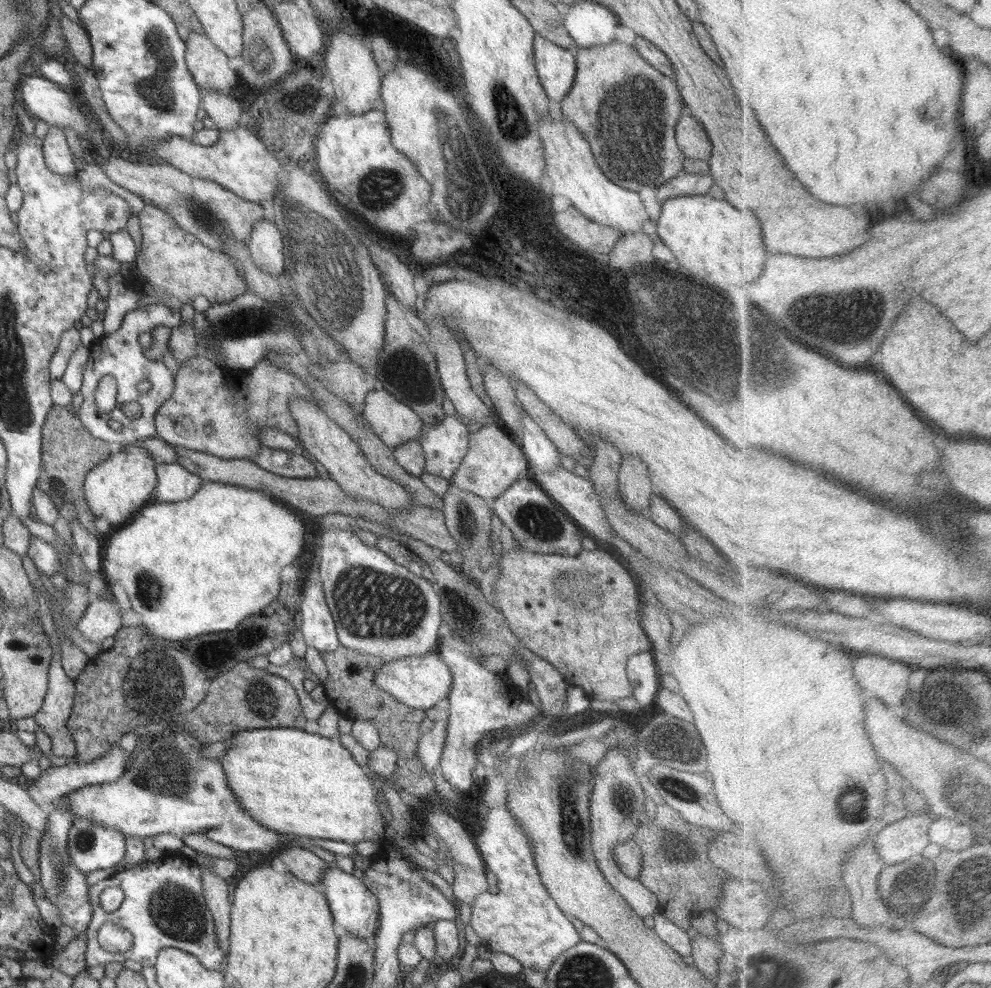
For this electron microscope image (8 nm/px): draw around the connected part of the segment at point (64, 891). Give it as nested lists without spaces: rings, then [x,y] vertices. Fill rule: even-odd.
[[[54,809],[48,815],[48,825],[44,834],[38,836],[40,841],[40,886],[44,889],[43,899],[50,900],[56,906],[62,919],[62,925],[74,929],[75,936],[86,933],[92,921],[92,906],[89,902],[89,885],[84,875],[70,859],[68,853],[68,832],[75,821],[75,816],[68,809]]]

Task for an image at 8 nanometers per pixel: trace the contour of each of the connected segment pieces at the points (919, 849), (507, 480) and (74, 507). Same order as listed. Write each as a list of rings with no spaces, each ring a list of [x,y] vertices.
[[[922,814],[888,826],[888,832],[884,830],[875,838],[878,844],[877,853],[888,865],[900,864],[922,854],[932,842],[930,838],[932,824],[934,820],[928,814]]]
[[[498,423],[489,424],[478,432],[469,434],[468,452],[466,456],[463,456],[450,482],[490,503],[501,496],[514,482],[527,478],[526,473],[529,467],[529,462],[517,439]]]
[[[53,407],[46,421],[41,443],[42,472],[37,487],[48,494],[59,517],[64,518],[69,525],[72,520],[78,520],[92,536],[98,536],[96,524],[101,523],[88,507],[84,495],[84,478],[96,465],[102,464],[115,448],[91,436],[84,424],[80,423],[76,412],[69,412],[66,407]]]

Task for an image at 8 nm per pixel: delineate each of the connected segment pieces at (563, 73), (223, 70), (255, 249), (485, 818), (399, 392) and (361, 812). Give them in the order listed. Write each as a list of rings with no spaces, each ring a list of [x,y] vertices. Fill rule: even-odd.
[[[536,35],[533,40],[536,72],[549,100],[562,102],[575,79],[575,55]]]
[[[190,34],[186,42],[185,63],[201,89],[228,90],[238,82],[238,75],[228,66],[230,57],[204,34]]]
[[[260,220],[252,226],[252,232],[246,240],[250,256],[258,268],[266,270],[274,276],[282,276],[284,272],[285,252],[283,234],[276,223]]]
[[[508,806],[485,809],[481,817],[482,827],[474,832],[475,844],[486,871],[498,877],[500,891],[494,895],[487,892],[472,899],[469,924],[481,942],[497,956],[509,956],[519,967],[546,971],[562,952],[580,942],[580,934],[544,887],[528,836],[514,820]]]
[[[388,292],[385,304],[386,341],[380,350],[373,374],[382,382],[383,390],[390,392],[391,396],[412,408],[424,425],[433,426],[445,417],[442,406],[445,392],[439,380],[437,361],[424,338],[410,327],[404,314],[405,308],[398,307],[394,293]]]
[[[258,728],[235,731],[232,746],[220,757],[228,785],[232,794],[240,801],[244,811],[264,824],[270,830],[282,834],[296,834],[308,838],[324,838],[350,845],[366,840],[384,840],[384,815],[378,794],[372,785],[370,773],[356,763],[352,754],[337,738],[324,738],[310,734],[304,729],[295,728]]]

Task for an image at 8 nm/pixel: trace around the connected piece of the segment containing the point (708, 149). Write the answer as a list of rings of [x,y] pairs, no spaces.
[[[683,114],[676,126],[675,137],[678,148],[685,157],[705,160],[712,156],[712,143],[702,123],[690,114]]]

